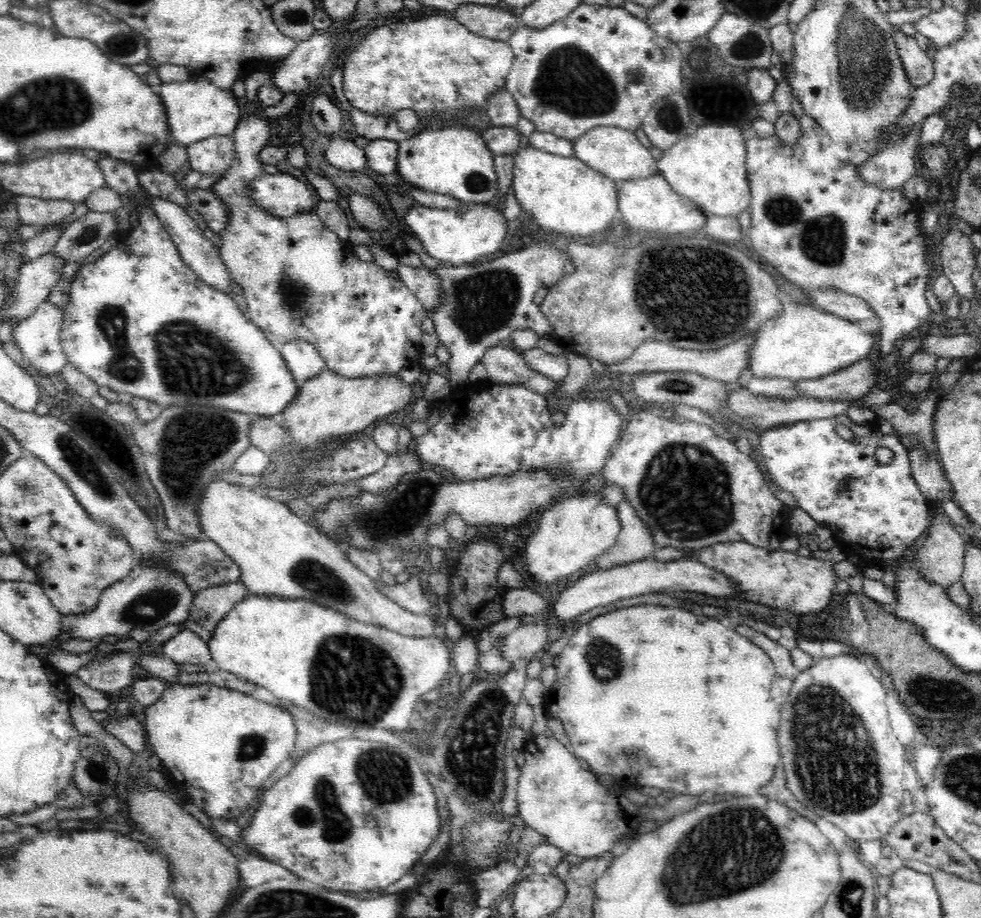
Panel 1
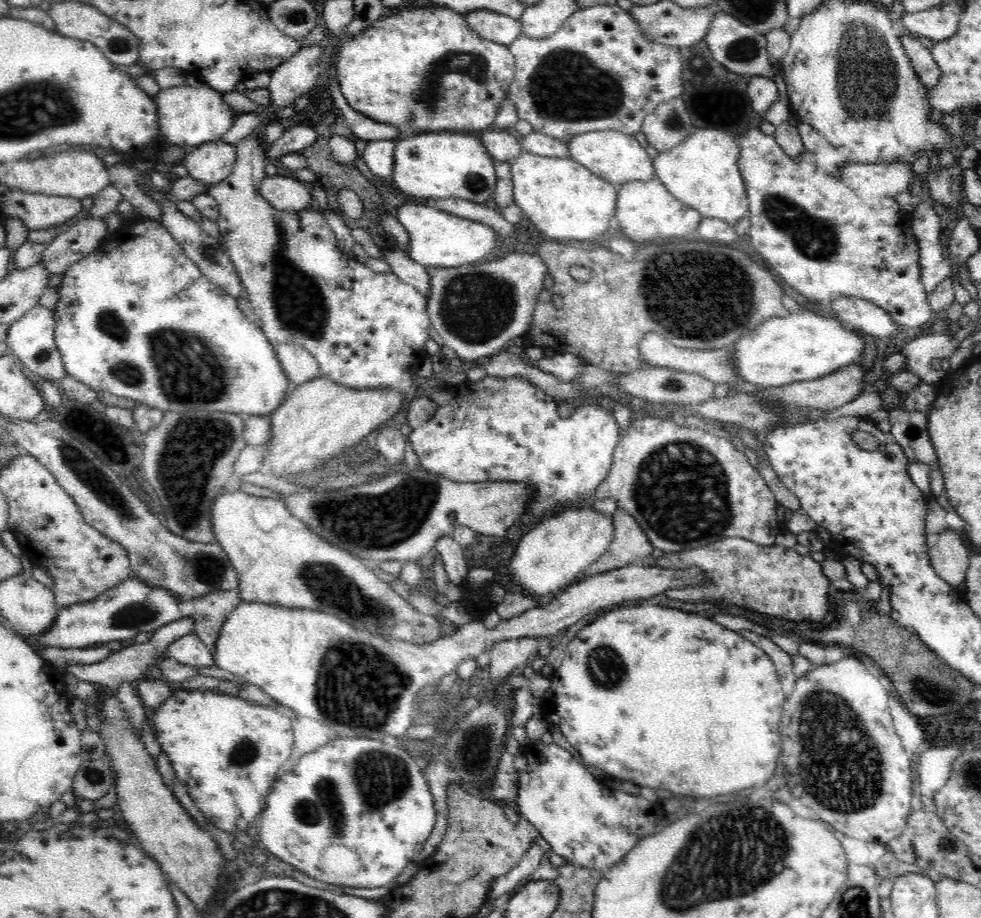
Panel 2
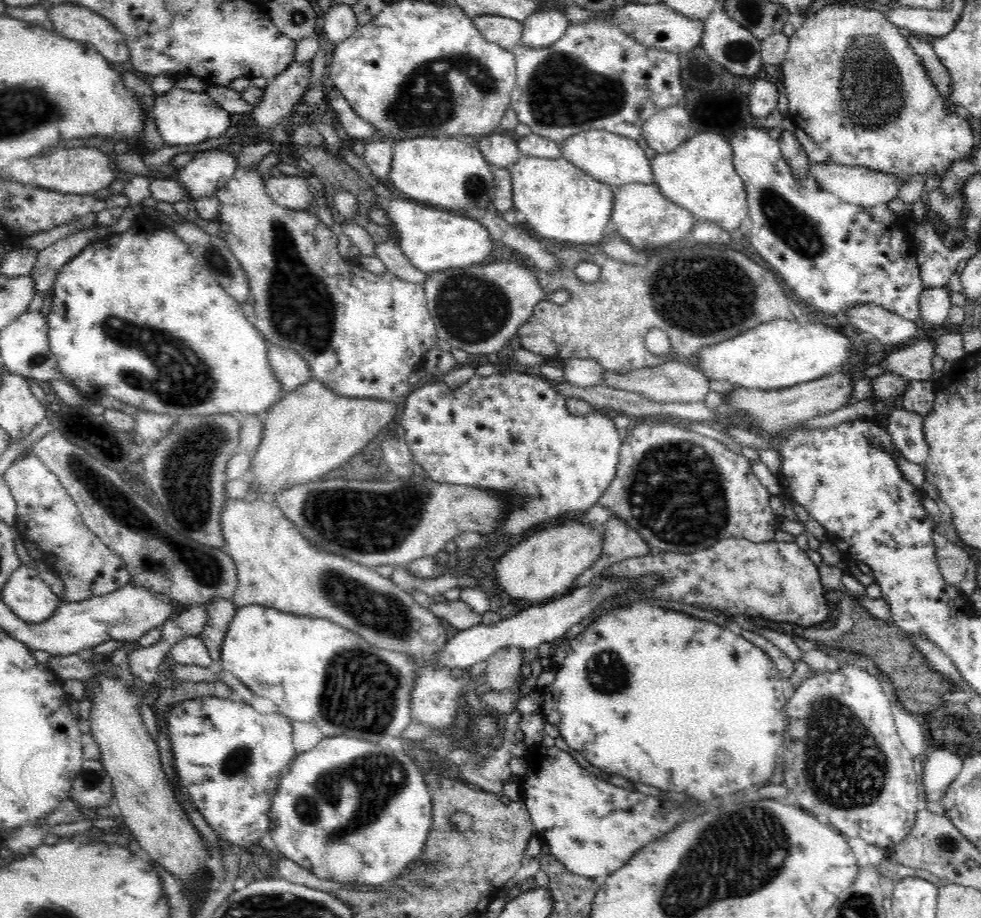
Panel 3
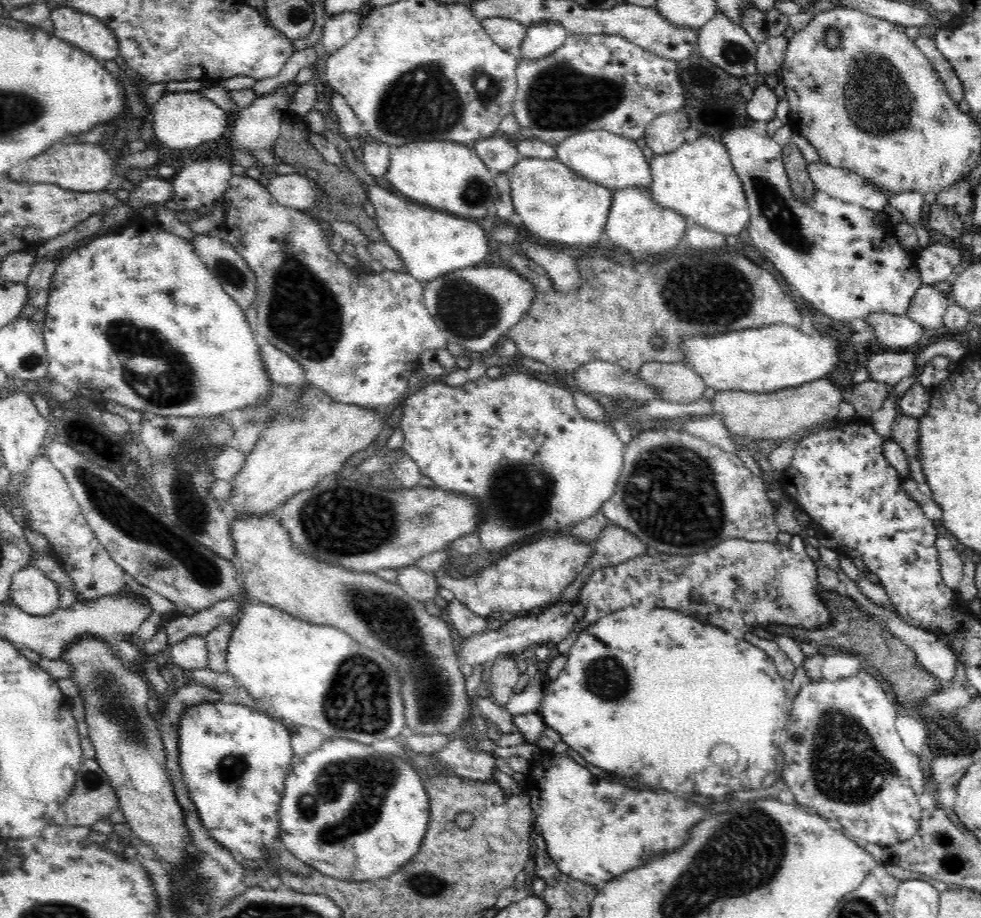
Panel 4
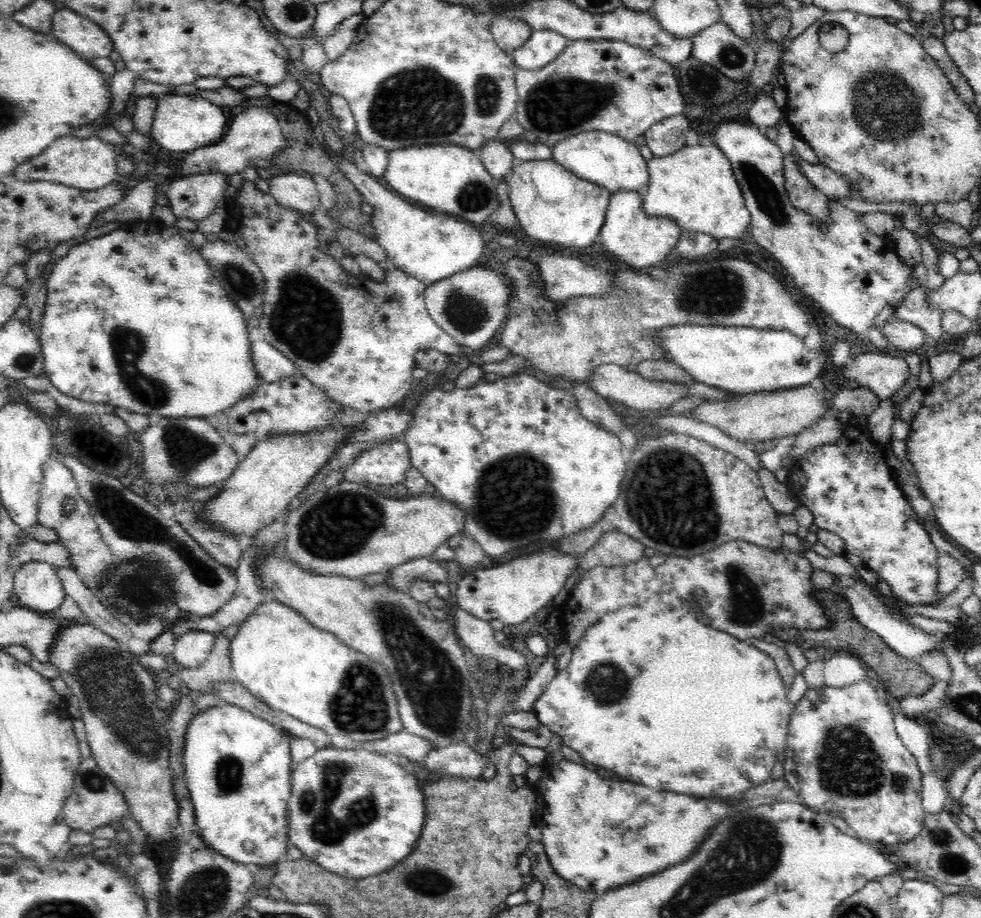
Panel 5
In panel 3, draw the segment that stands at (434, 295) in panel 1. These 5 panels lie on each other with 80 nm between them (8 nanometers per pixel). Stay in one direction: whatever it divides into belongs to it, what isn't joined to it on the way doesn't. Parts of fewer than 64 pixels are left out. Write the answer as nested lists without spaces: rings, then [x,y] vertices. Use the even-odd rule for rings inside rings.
[[[394,238],[388,242],[375,244],[375,256],[385,264],[385,268],[402,280],[423,284],[427,279],[426,272],[420,272],[404,254]]]

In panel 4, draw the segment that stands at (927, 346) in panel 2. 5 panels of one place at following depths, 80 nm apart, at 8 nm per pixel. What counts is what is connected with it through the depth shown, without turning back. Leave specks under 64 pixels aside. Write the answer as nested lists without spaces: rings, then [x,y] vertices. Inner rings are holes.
[[[891,350],[868,358],[864,368],[868,370],[870,381],[886,383],[890,389],[894,389],[903,378],[920,376],[919,369],[916,369],[916,358],[918,355],[903,350]]]

